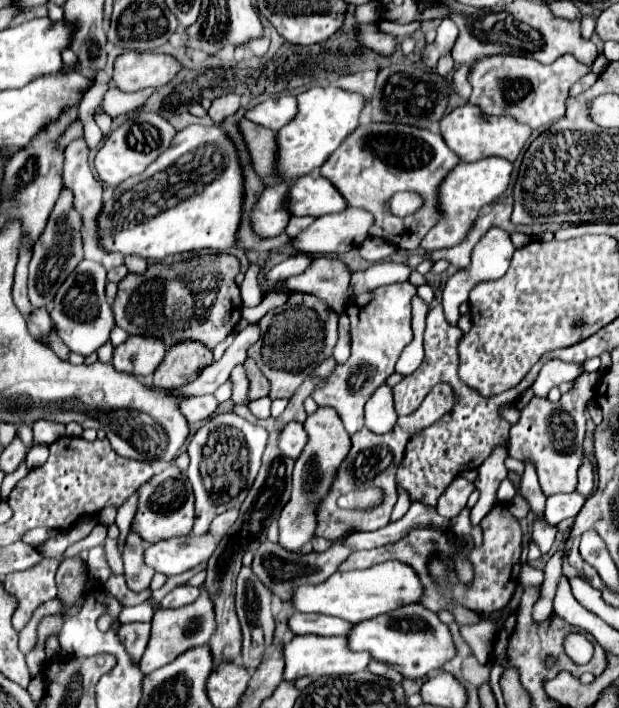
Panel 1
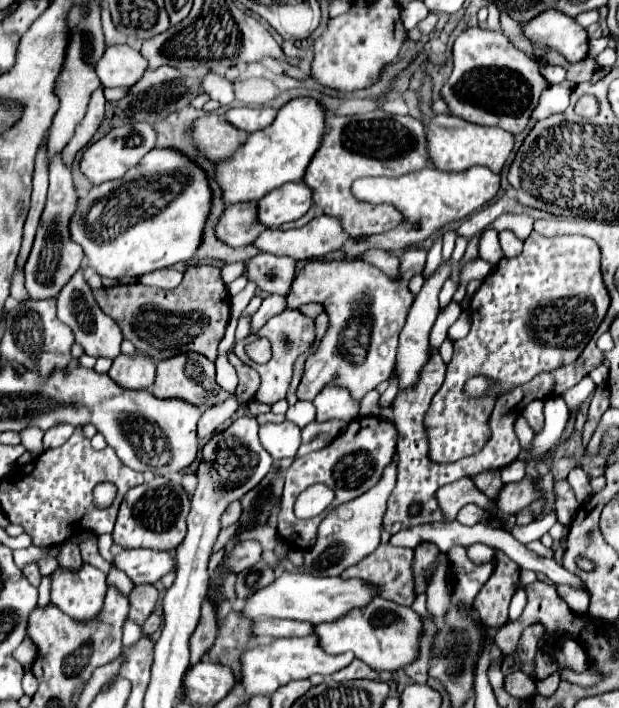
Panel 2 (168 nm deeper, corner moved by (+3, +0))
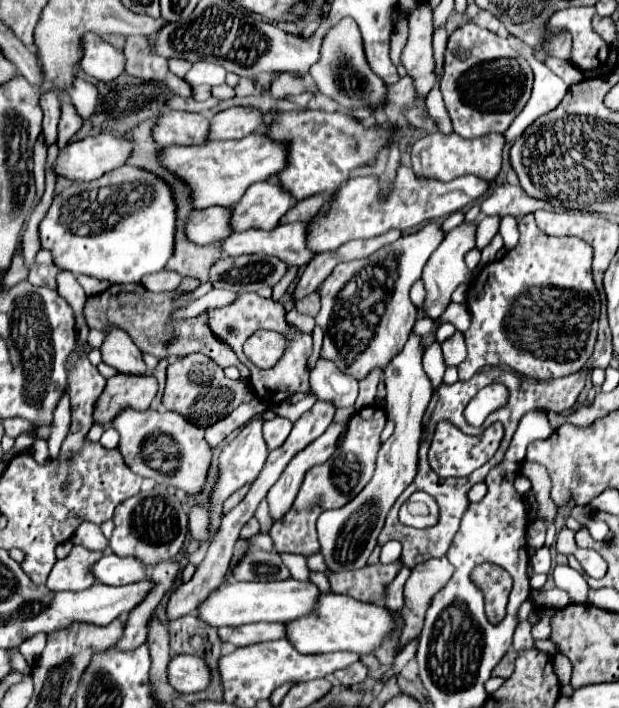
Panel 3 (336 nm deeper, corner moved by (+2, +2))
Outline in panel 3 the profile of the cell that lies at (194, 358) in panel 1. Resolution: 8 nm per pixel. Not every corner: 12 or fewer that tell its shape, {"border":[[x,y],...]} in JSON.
{"border":[[208,356],[168,364],[162,406],[208,426],[254,398]]}

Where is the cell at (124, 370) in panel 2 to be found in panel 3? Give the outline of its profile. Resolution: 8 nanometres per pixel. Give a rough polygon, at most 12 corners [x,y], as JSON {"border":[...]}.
{"border":[[112,376],[94,420],[110,424],[122,408],[146,410],[158,392],[154,376]]}

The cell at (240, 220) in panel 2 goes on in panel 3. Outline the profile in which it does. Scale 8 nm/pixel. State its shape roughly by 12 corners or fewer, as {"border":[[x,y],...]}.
{"border":[[230,208],[194,210],[186,234],[194,244],[222,244]]}

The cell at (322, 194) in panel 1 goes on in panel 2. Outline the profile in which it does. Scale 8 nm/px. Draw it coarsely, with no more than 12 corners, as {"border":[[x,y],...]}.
{"border":[[287,182],[259,198],[267,228],[301,218],[313,198],[305,182]]}

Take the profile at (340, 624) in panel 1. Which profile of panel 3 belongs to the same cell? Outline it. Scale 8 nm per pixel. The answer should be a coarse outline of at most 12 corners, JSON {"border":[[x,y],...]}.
{"border":[[286,624],[218,628],[220,640],[250,646],[286,636]]}

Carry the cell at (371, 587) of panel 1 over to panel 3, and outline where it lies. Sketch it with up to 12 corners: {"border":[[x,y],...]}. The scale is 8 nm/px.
{"border":[[310,580],[230,582],[198,616],[210,626],[290,622],[318,604]]}

